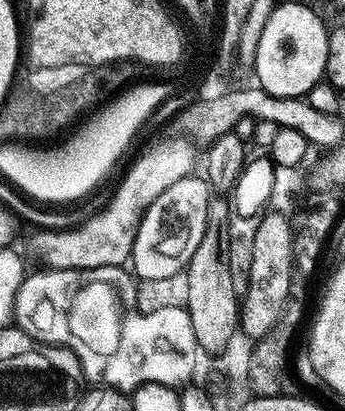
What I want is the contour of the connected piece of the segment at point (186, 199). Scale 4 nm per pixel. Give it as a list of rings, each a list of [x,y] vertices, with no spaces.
[[[200,174],[186,175],[178,182],[174,182],[174,186],[162,190],[162,194],[158,194],[158,198],[154,198],[154,202],[150,202],[150,206],[144,211],[144,217],[138,226],[138,234],[134,238],[130,257],[131,271],[137,277],[142,276],[146,280],[168,280],[179,272],[181,275],[187,269],[188,259],[194,254],[194,250],[198,250],[198,242],[202,242],[202,234],[206,234],[208,207],[213,199],[212,189]]]

